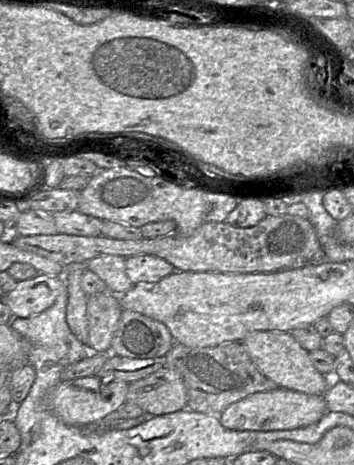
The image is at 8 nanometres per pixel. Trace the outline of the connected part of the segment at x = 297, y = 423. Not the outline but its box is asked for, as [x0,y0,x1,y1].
[218,388,327,431]

